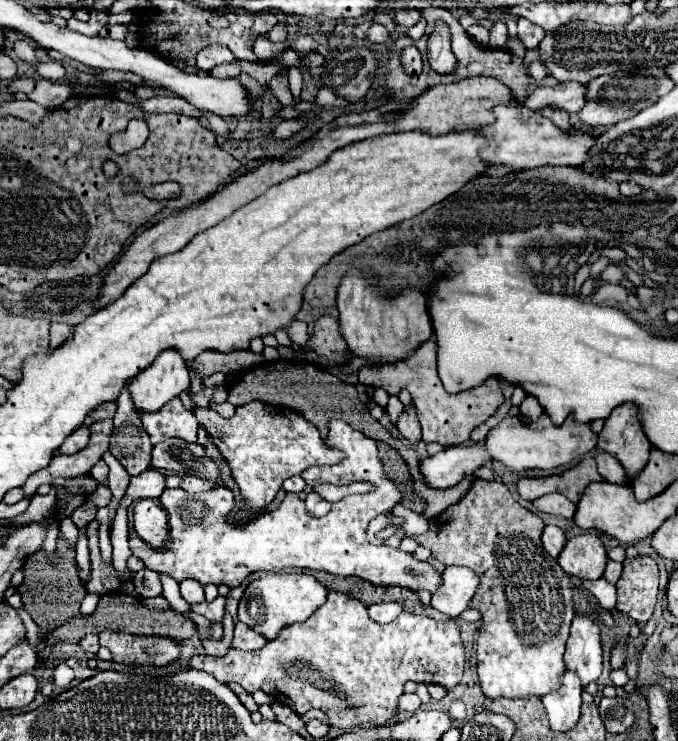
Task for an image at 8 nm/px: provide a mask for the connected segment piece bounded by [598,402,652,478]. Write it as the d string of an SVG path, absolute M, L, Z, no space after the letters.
M634 402L616 406L612 410L602 432L598 434L598 448L616 456L626 468L628 478L634 478L642 466L646 466L652 444L644 434L640 410L634 406Z

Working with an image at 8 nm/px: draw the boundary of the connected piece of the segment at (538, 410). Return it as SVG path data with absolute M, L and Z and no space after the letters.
M526 396L524 402L520 404L520 412L522 412L524 420L536 420L544 410L542 410L540 402L536 402L534 396Z

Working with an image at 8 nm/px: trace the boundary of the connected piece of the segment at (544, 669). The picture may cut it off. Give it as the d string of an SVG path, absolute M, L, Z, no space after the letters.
M474 480L468 494L438 518L430 520L430 530L416 536L424 548L432 550L432 556L442 564L468 566L480 576L480 588L470 606L482 612L482 626L478 638L478 678L482 692L488 700L494 698L530 698L546 696L558 690L564 674L564 644L568 640L572 624L572 584L570 576L558 566L558 562L542 550L540 534L544 522L534 512L520 506L510 494L508 486L496 480Z

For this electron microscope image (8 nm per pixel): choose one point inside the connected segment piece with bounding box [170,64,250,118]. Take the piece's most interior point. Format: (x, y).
(208, 94)

